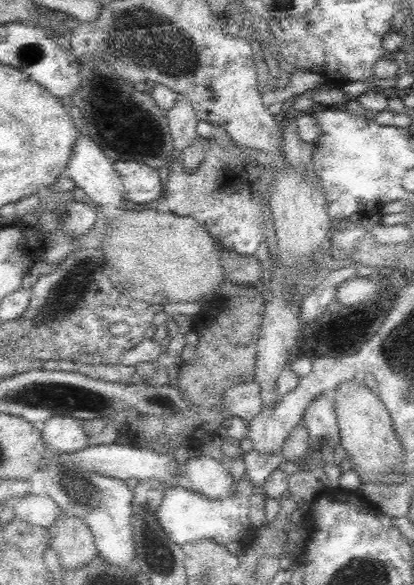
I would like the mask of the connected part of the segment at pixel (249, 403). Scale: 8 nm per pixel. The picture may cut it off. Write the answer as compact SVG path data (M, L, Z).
M255 379L248 383L230 383L224 391L221 408L227 410L231 416L240 416L250 422L259 412L262 412L259 384Z

